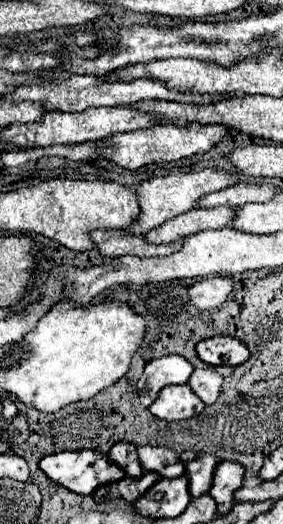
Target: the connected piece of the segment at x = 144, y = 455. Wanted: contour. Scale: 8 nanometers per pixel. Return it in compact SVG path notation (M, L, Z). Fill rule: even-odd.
M139 447L139 461L145 471L159 473L161 477L167 479L177 479L185 473L183 463L175 455L175 451L165 449L165 447Z

